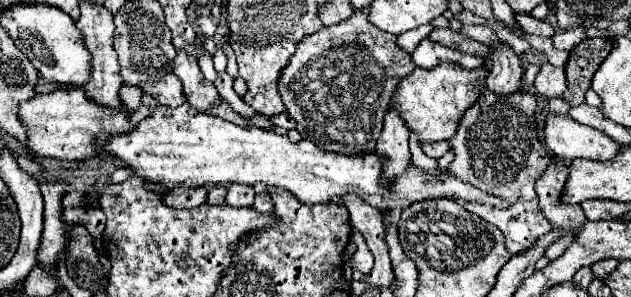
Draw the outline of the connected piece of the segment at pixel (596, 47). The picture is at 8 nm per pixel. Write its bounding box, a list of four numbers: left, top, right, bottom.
[563,37,613,107]

